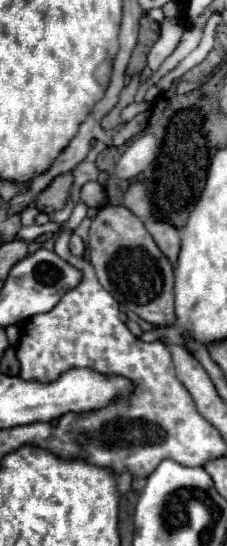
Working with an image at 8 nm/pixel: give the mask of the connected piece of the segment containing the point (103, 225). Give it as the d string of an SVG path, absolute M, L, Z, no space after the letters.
M104 205L90 225L88 259L102 287L120 305L134 311L152 325L168 325L174 319L174 269L170 259L158 249L144 223L126 207Z

